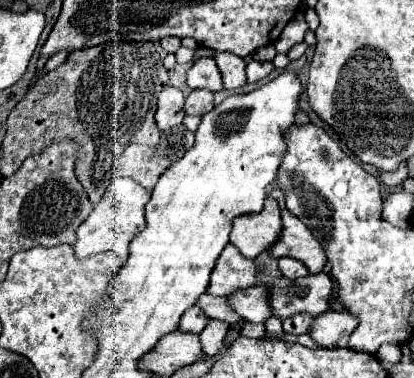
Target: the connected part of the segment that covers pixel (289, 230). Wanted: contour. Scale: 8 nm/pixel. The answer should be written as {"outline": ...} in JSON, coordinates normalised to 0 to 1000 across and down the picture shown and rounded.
{"outline":[[[655,489],[650,516],[659,516],[674,532],[679,574],[684,574],[684,616],[650,669],[659,680],[708,680],[727,690],[746,712],[746,722],[775,722],[790,696],[780,648],[756,627],[756,616],[737,601],[732,585],[722,585],[684,548],[684,505]]]}

